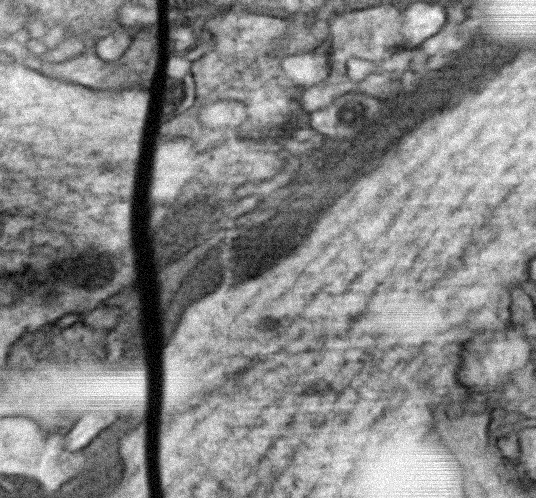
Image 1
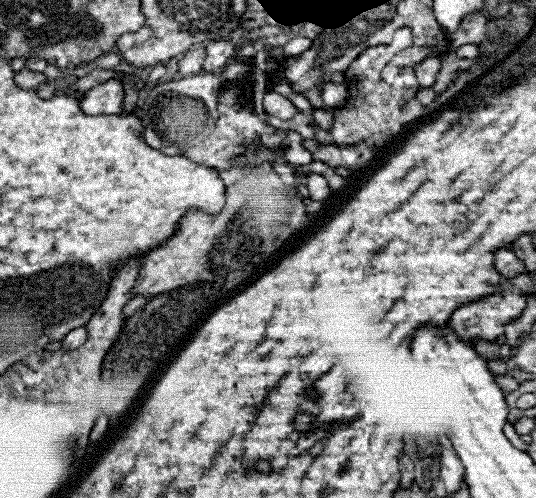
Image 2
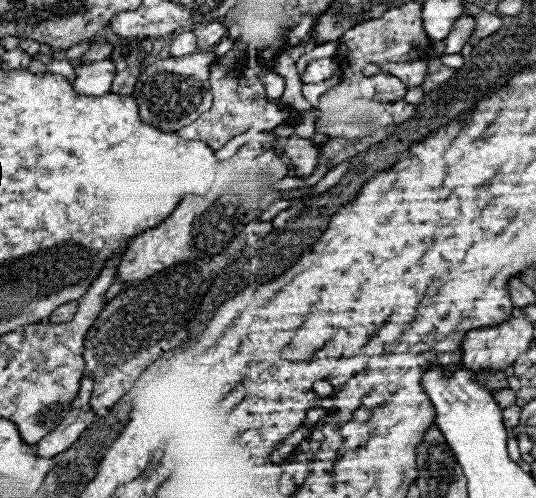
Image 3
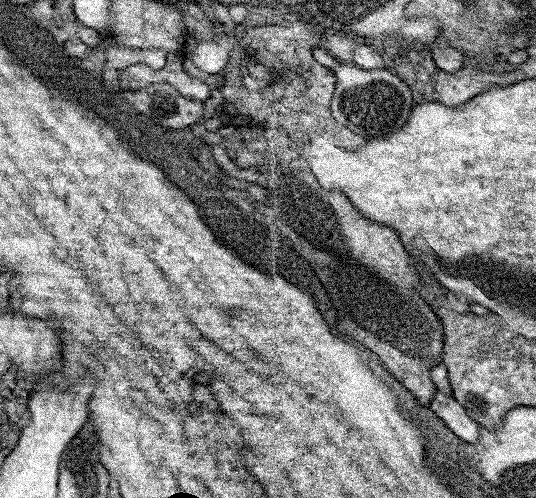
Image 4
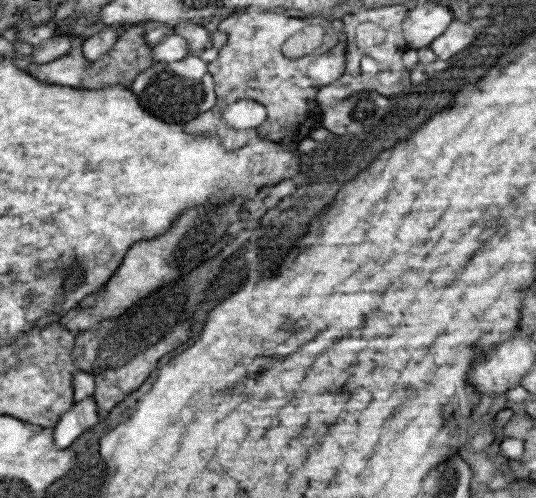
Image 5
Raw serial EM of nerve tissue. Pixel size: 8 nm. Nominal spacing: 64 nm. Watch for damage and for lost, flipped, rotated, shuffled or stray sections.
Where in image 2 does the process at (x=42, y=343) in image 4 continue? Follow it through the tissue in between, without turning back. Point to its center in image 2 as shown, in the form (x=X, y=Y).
(x=486, y=320)

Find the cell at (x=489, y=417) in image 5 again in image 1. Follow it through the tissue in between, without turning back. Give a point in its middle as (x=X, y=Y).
(x=478, y=403)

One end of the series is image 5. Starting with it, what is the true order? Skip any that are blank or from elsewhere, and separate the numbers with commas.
5, 1, 4, 3, 2

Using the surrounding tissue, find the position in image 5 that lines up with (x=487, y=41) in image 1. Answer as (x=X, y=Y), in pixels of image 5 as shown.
(x=492, y=41)

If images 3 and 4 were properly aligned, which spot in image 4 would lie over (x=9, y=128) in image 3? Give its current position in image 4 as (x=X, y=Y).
(x=535, y=139)

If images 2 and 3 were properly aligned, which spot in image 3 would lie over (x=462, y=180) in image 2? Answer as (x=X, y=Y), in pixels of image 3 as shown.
(x=473, y=206)

